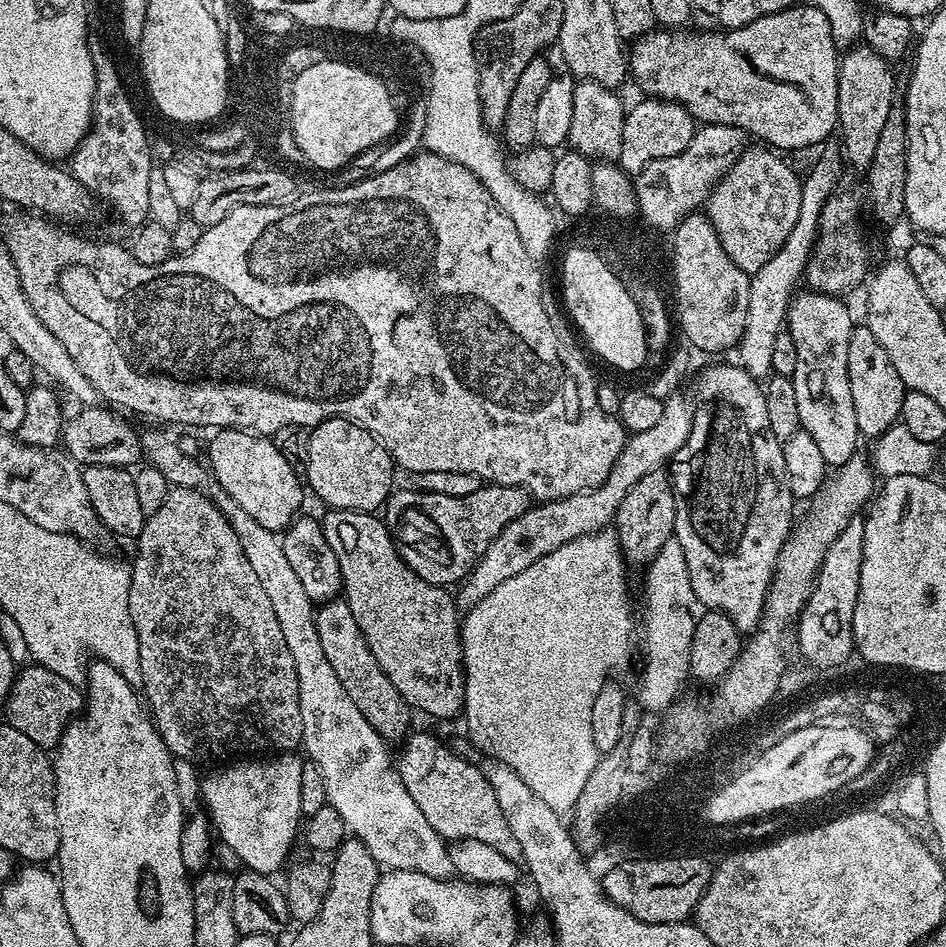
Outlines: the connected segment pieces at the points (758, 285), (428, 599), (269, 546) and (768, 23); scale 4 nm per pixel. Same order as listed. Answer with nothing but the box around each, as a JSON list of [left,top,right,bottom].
[[736,141,844,377],[322,510,464,720],[144,436,454,880],[626,2,840,150]]

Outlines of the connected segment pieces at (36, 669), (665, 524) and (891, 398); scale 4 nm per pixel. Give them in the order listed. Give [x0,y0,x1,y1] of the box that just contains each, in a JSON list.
[[2,663,86,750],[614,468,676,566],[848,326,906,438]]

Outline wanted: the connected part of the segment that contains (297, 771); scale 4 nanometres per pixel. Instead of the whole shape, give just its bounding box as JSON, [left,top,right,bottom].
[198,754,305,874]

